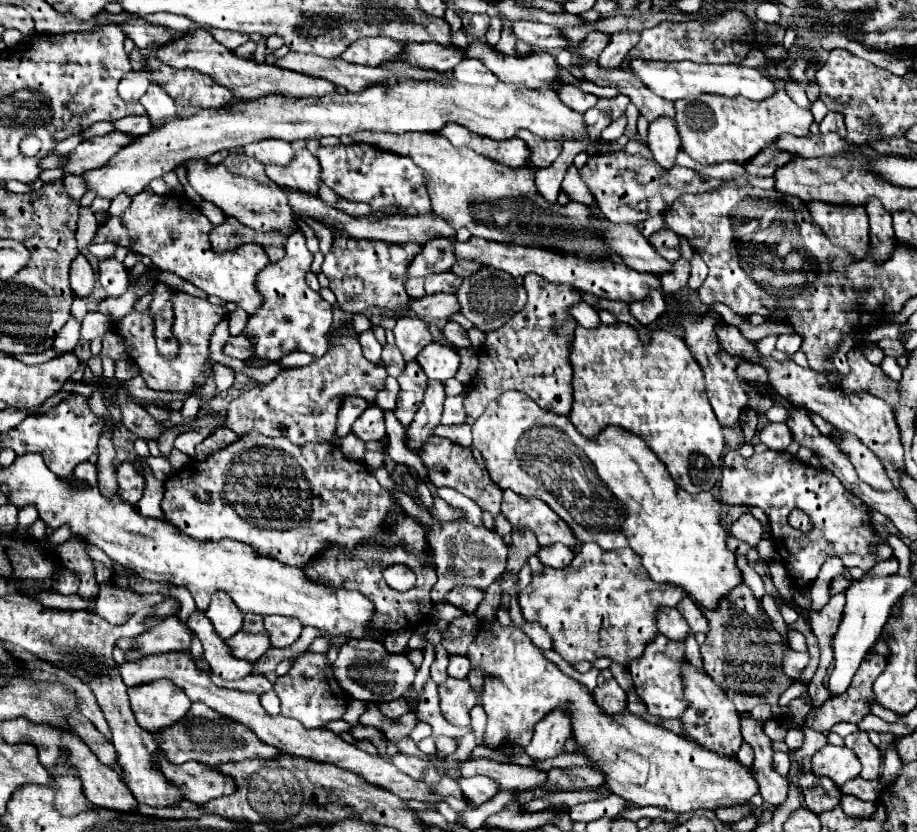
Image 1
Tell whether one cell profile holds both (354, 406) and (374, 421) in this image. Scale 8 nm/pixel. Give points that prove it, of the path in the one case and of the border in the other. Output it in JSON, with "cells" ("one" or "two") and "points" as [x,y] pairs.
{"cells":"two","points":[[352,432],[353,424],[371,404]]}

